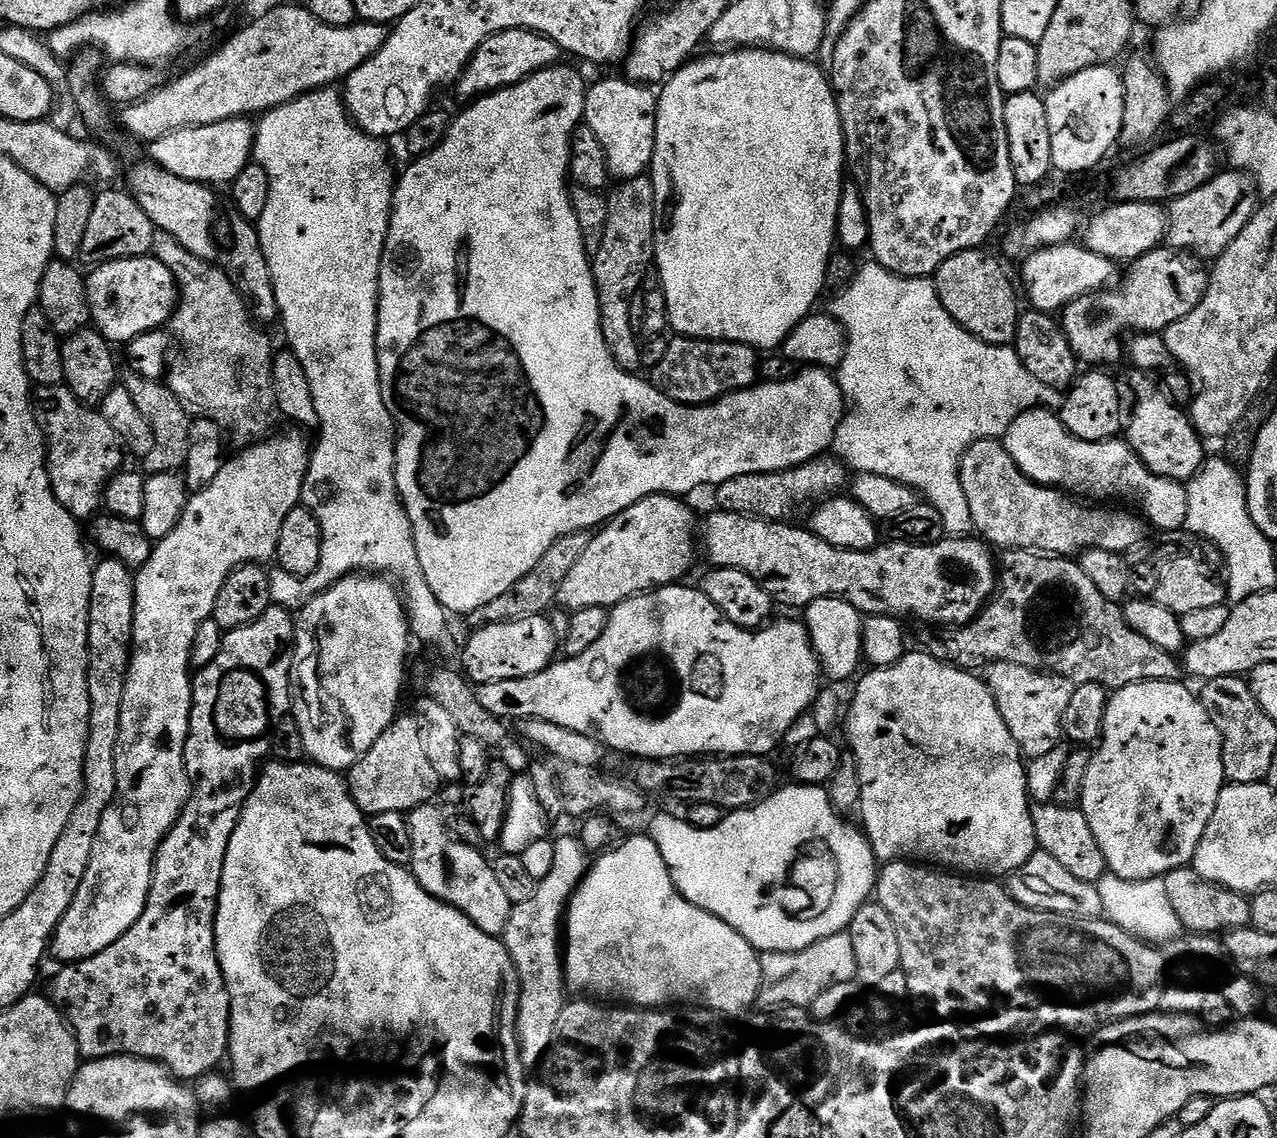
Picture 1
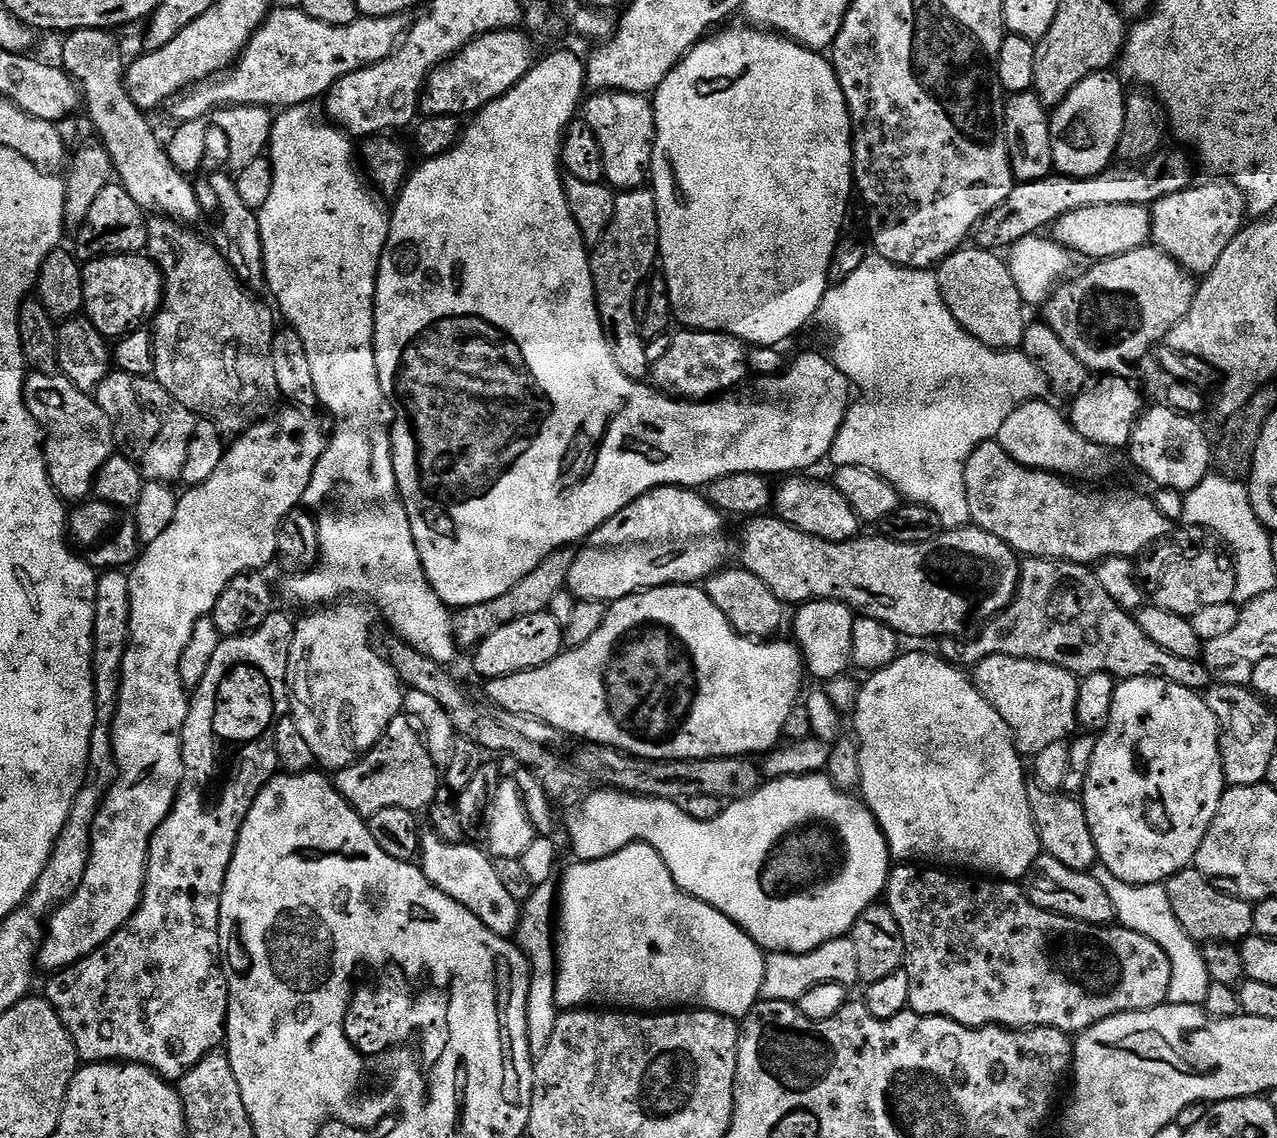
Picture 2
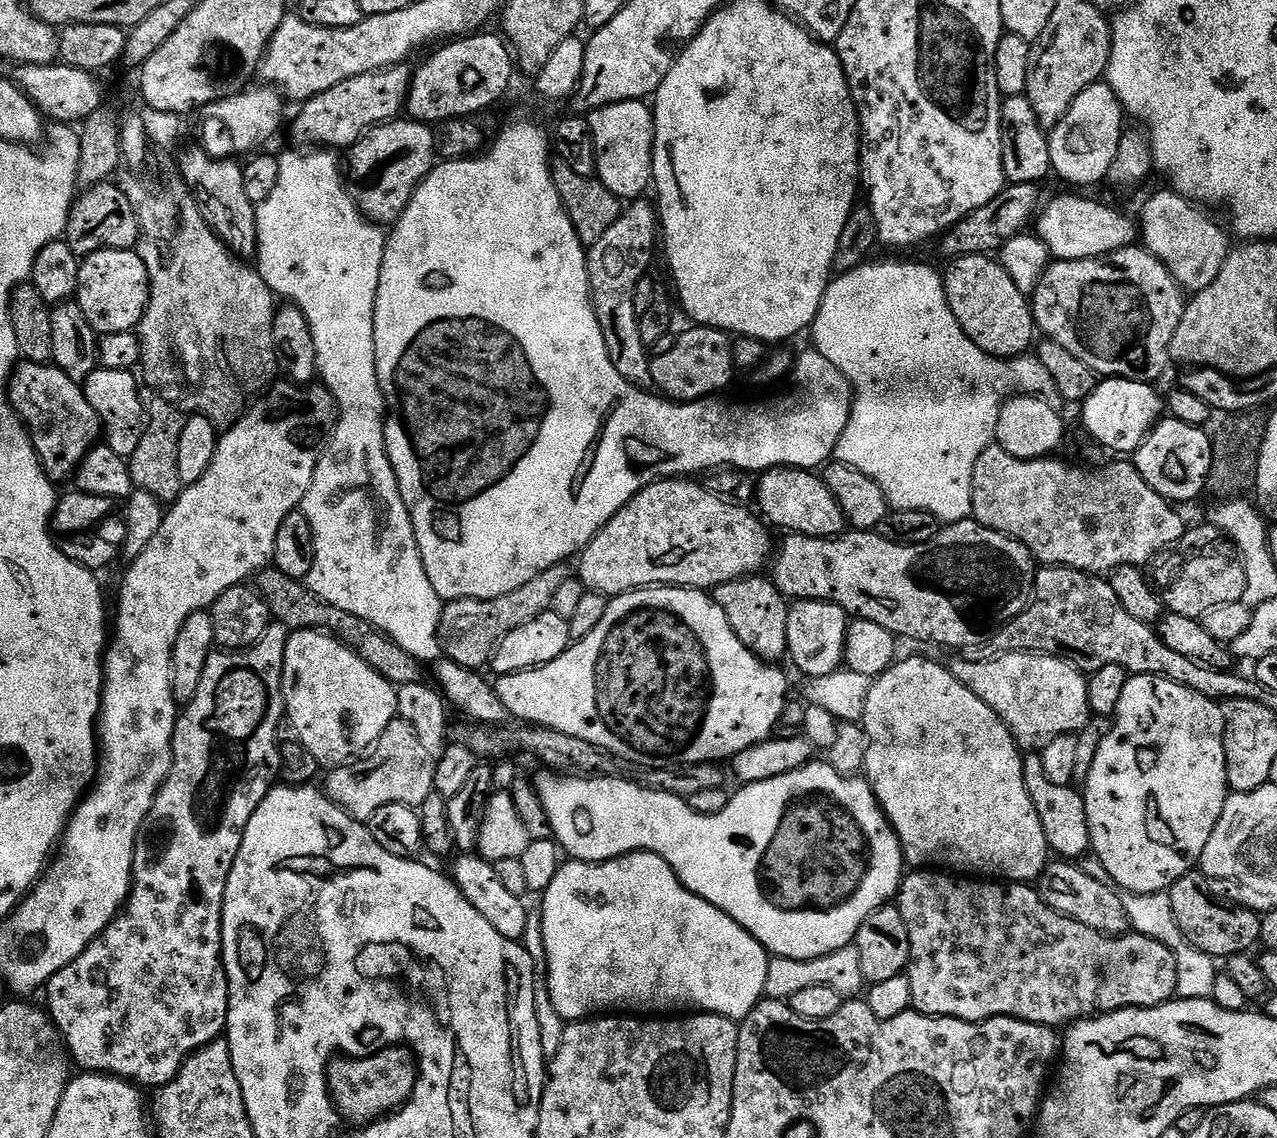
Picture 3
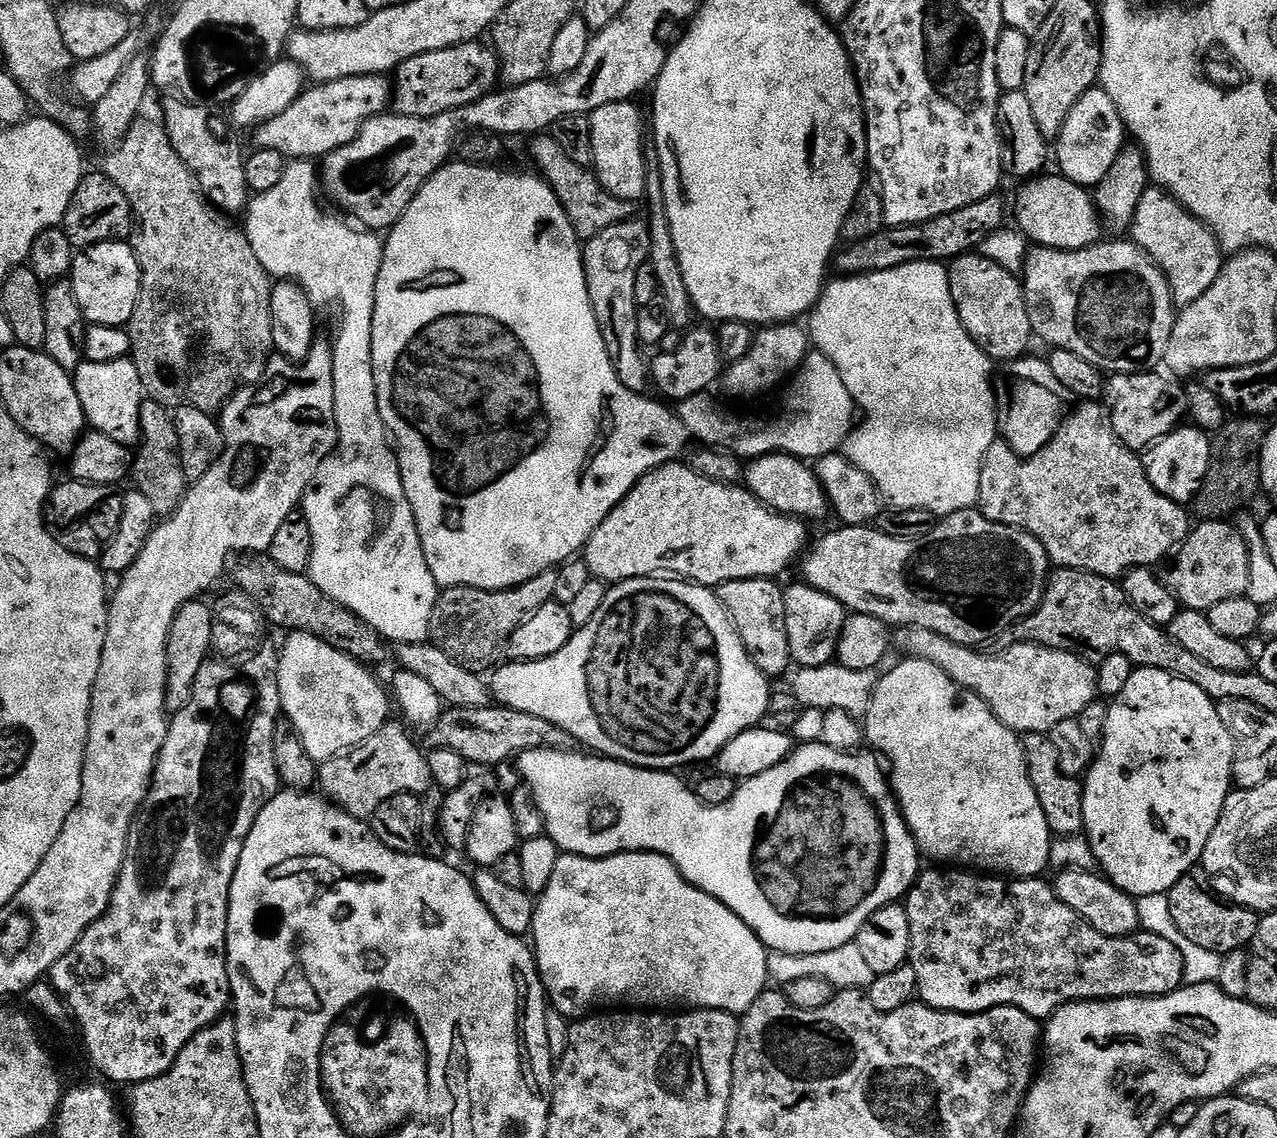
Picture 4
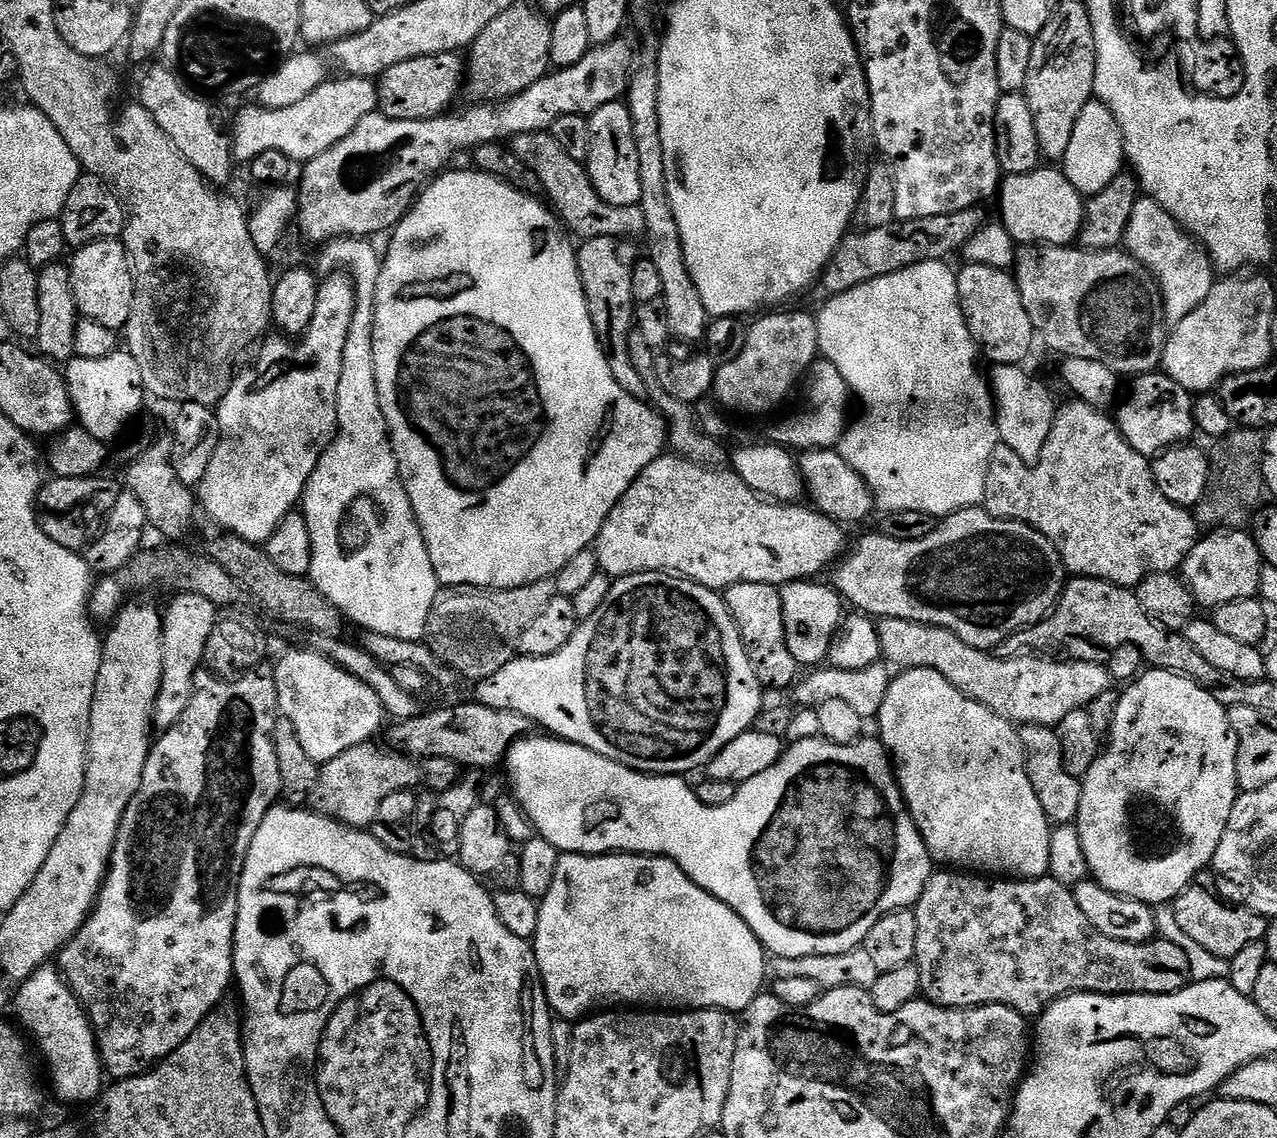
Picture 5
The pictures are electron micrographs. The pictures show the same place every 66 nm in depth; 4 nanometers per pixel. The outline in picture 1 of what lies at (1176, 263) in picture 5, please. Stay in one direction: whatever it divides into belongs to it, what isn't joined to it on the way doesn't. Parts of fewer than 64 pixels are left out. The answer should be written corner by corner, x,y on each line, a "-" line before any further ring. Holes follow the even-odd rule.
1221,171
1209,184
1194,190
1194,194
1186,194
1167,205
1167,243
1181,253
1193,252
1196,256
1205,256
1208,262
1215,261
1242,234
1257,207
1258,189
1253,177
1246,172

